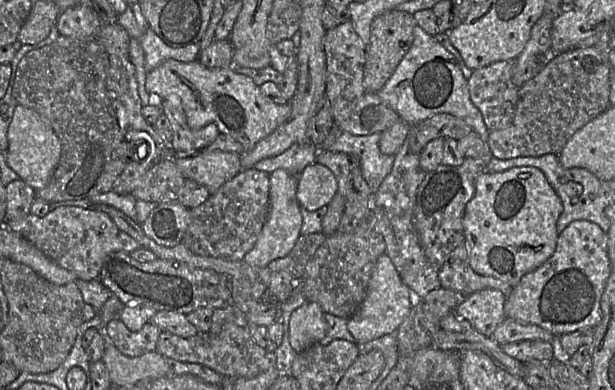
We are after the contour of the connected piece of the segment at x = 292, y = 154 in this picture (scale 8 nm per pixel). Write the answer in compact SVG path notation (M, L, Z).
M311 141L295 143L286 151L275 157L257 162L254 167L269 174L276 169L284 169L290 174L299 177L303 170L316 162L318 148Z

